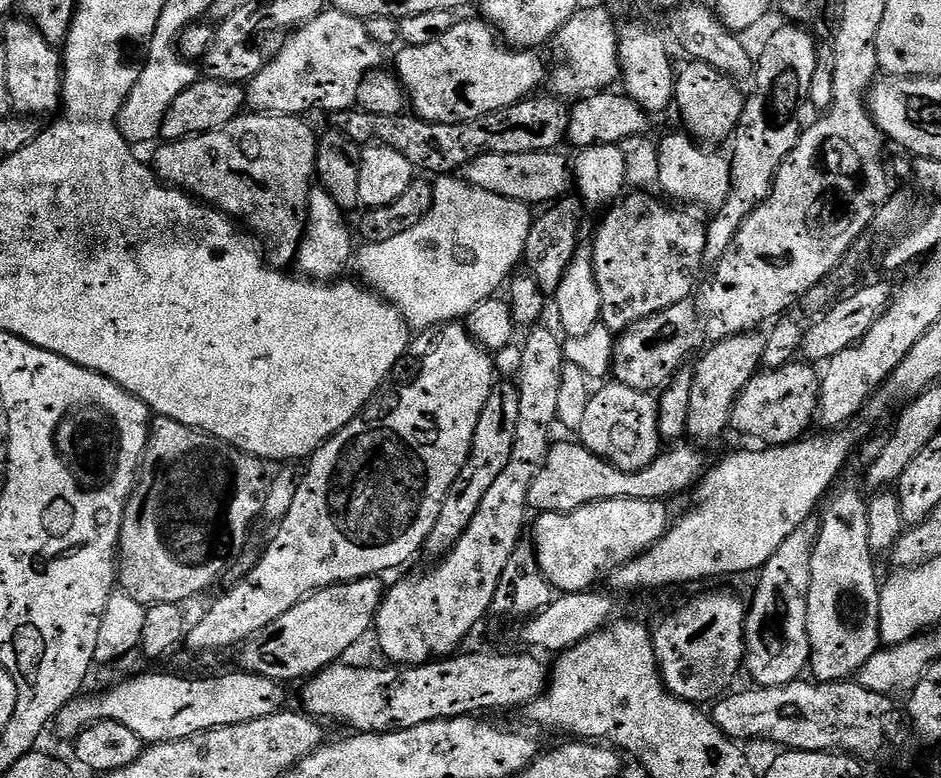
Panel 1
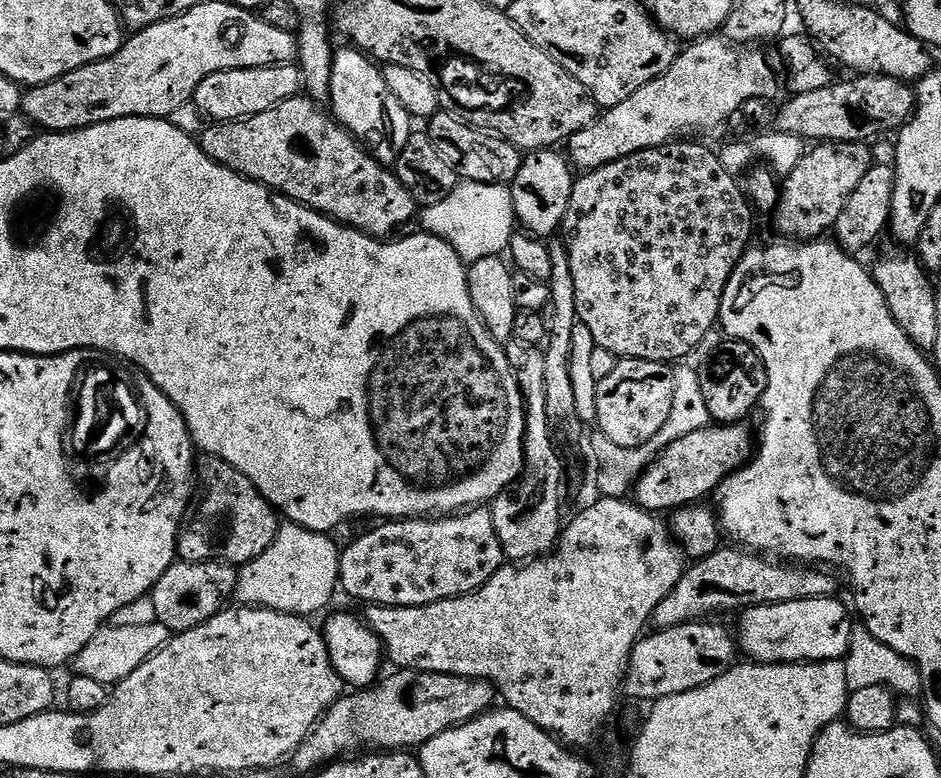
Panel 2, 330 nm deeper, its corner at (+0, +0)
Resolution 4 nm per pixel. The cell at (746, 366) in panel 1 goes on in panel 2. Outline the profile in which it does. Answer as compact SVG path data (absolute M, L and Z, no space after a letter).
M820 142L809 147L794 170L783 177L774 212L777 230L784 236L797 236L795 239L800 242L819 240L831 233L838 222L838 214L842 214L842 206L846 206L846 198L854 194L866 170L873 166L874 157L868 147L864 142Z

